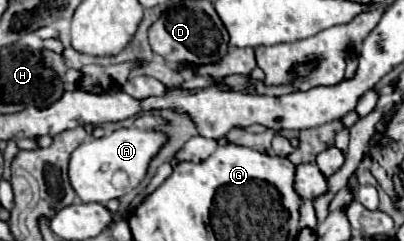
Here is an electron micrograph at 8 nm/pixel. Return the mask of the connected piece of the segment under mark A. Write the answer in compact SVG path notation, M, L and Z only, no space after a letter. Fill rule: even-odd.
M118 128L112 134L106 134L102 138L92 138L90 142L80 144L70 158L68 176L72 182L72 188L80 196L82 202L108 202L112 198L120 198L134 190L146 176L146 170L152 162L152 158L160 152L160 148L168 142L168 136L158 130L140 130L140 128ZM124 172L128 176L128 182L118 186L116 174Z

